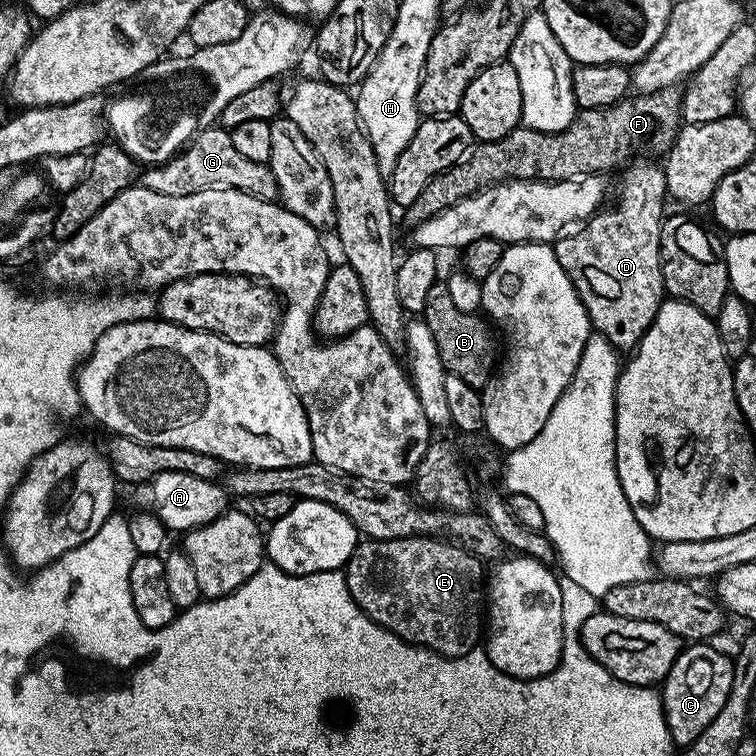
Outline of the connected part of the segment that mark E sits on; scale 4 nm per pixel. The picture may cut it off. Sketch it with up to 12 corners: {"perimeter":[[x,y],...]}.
{"perimeter":[[434,536],[344,565],[378,626],[439,656],[482,640],[486,568]]}

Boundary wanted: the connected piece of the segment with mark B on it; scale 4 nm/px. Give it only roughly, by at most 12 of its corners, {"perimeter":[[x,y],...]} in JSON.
{"perimeter":[[447,283],[422,313],[449,376],[483,389],[498,364],[483,315],[458,310]]}

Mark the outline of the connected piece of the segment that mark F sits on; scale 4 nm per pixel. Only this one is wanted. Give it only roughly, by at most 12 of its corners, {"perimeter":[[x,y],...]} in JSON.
{"perimeter":[[681,89],[577,111],[561,132],[477,143],[407,209],[417,225],[493,184],[663,157]]}

